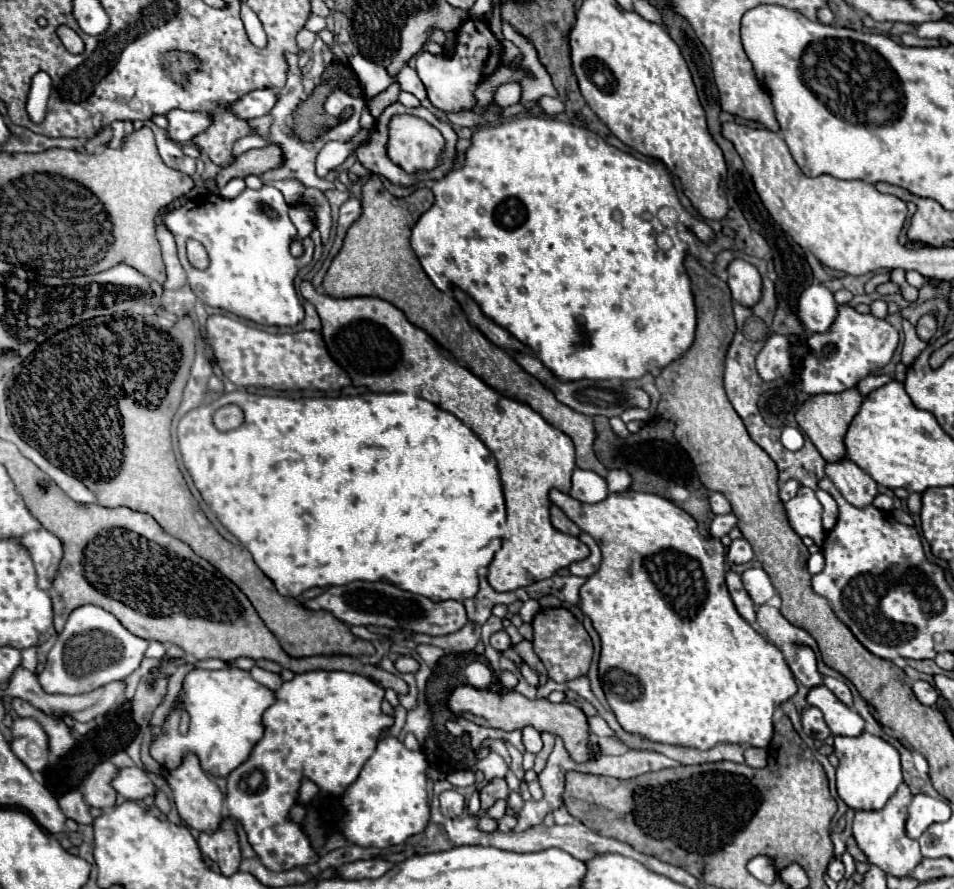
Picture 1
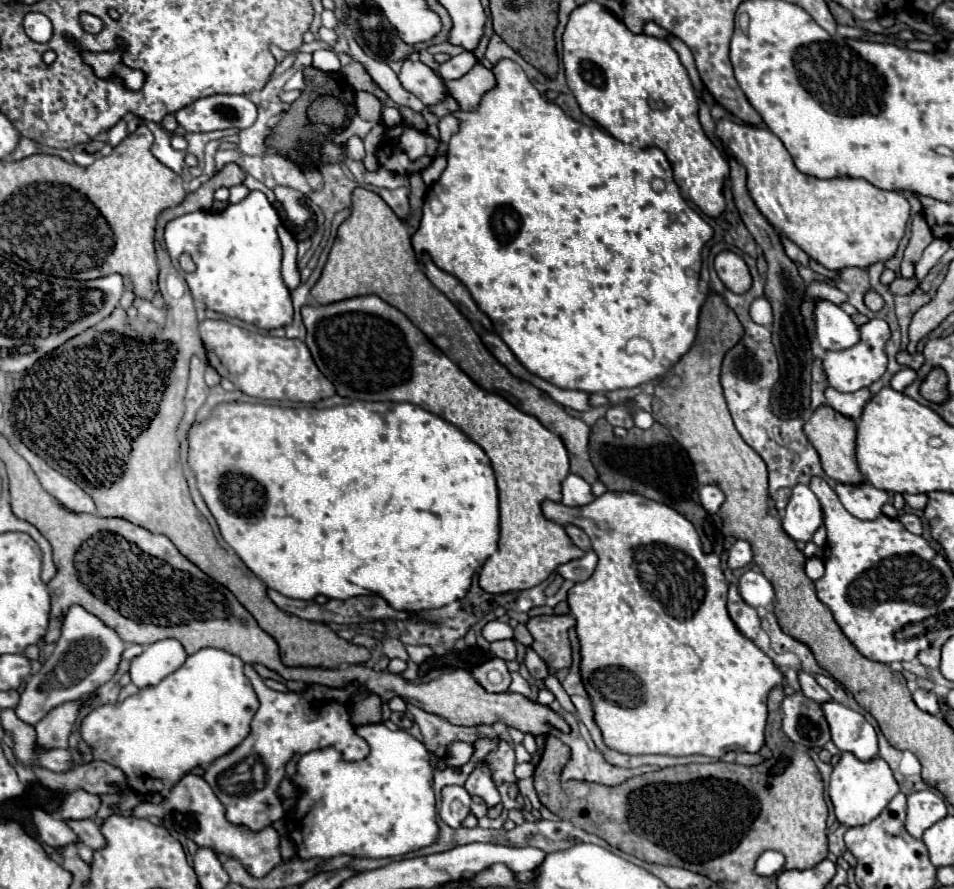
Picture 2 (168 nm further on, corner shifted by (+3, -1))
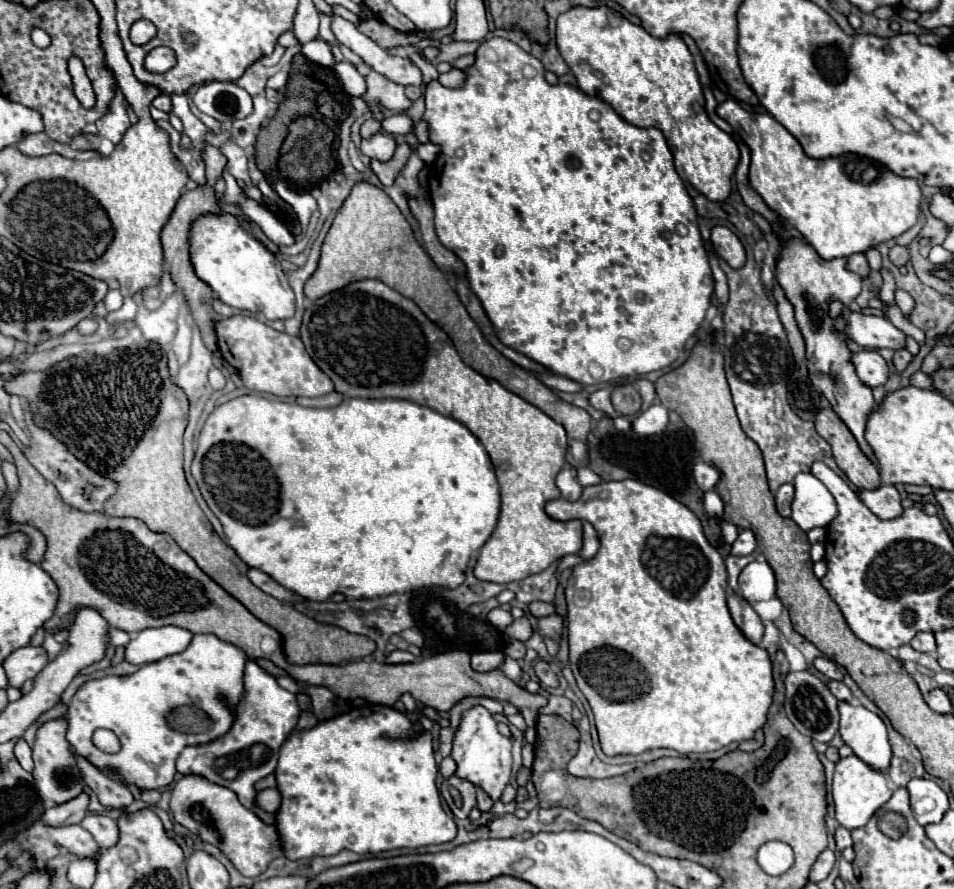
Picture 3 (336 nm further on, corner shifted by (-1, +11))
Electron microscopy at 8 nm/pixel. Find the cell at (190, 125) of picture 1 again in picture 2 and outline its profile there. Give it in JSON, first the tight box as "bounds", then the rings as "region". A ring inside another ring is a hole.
{"bounds":[176,95,256,131],"region":[[[210,95],[176,113],[188,131],[246,129],[256,121],[256,105],[246,95]]]}

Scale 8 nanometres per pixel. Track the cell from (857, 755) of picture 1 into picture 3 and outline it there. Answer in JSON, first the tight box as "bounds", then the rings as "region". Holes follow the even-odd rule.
{"bounds":[832,755,892,829],"region":[[[850,755],[850,757],[842,757],[836,763],[832,797],[834,797],[834,807],[836,807],[836,821],[846,829],[858,829],[858,827],[864,827],[868,819],[876,813],[876,809],[892,797],[892,789],[888,785],[886,771],[872,769],[860,757]]]}

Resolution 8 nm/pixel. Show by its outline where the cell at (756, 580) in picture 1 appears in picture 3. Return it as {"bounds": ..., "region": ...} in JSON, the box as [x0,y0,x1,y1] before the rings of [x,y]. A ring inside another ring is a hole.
{"bounds":[740,561,776,603],"region":[[[752,561],[740,573],[740,591],[748,603],[772,599],[776,595],[776,579],[766,561]]]}

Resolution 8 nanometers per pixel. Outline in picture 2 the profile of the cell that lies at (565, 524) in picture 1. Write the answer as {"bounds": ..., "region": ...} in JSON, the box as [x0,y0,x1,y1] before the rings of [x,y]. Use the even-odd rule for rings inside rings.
{"bounds":[566,525,592,551],"region":[[[568,525],[568,527],[566,527],[566,533],[568,533],[568,537],[570,537],[582,551],[590,551],[590,549],[592,549],[590,539],[588,539],[588,535],[586,535],[582,529],[578,529],[578,527],[574,527],[574,525]]]}

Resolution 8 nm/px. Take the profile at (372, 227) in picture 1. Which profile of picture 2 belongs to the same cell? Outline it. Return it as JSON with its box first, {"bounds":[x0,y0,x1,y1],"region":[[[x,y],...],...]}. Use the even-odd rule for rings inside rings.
{"bounds":[310,187,596,483],"region":[[[356,187],[352,193],[350,211],[350,217],[338,227],[336,241],[322,269],[322,277],[310,289],[310,295],[320,305],[336,303],[358,295],[378,295],[386,303],[398,307],[448,359],[456,361],[456,365],[472,381],[476,381],[476,385],[480,385],[484,391],[502,395],[508,403],[536,417],[546,429],[552,429],[552,433],[560,435],[568,449],[570,473],[580,475],[588,483],[594,483],[596,471],[588,457],[590,427],[582,419],[568,415],[562,405],[552,401],[546,393],[542,393],[528,381],[510,375],[510,371],[494,359],[494,355],[482,345],[472,323],[448,301],[448,297],[444,297],[444,293],[440,293],[428,281],[412,249],[406,223],[394,215],[394,211],[382,201],[380,195]]]}

